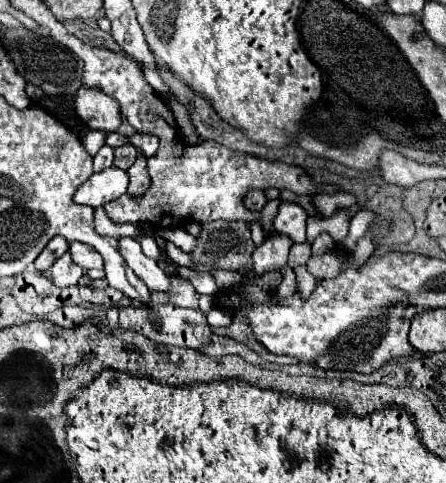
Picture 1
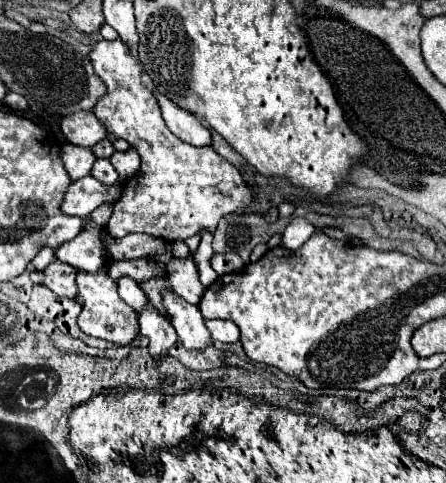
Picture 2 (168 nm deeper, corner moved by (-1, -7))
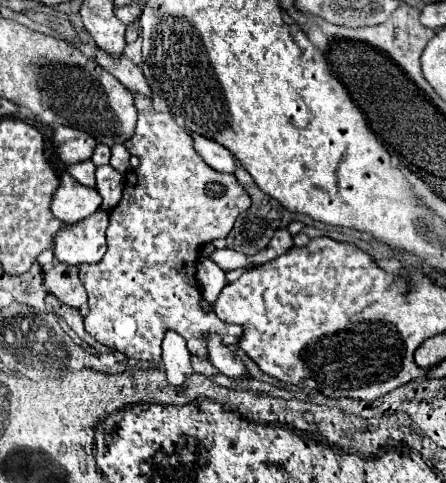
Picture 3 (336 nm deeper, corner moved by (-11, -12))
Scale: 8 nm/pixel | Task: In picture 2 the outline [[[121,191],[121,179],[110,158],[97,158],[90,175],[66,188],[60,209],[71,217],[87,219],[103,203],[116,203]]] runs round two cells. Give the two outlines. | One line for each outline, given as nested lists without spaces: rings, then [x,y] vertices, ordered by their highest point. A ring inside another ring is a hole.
[[[97,158],[91,169],[91,174],[94,179],[97,179],[106,187],[111,187],[121,182],[118,172],[112,166],[110,158]]]
[[[92,174],[70,183],[66,188],[60,209],[71,217],[89,218],[103,203],[116,203],[122,191],[121,182],[111,187],[102,185]]]

